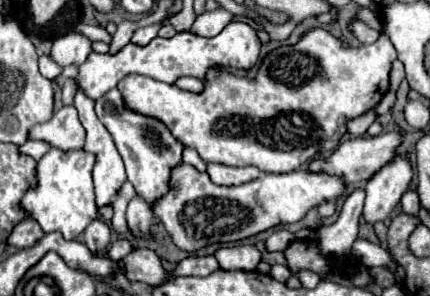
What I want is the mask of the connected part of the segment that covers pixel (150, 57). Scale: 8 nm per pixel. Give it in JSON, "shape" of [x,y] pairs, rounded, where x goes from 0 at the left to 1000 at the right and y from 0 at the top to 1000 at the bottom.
{"shape":[[[535,74],[507,122],[470,128],[447,108],[414,108],[405,128],[358,128],[344,155],[298,149],[270,189],[260,182],[223,182],[214,176],[205,203],[186,223],[186,250],[177,264],[181,291],[214,338],[237,331],[251,304],[270,297],[270,284],[298,250],[335,250],[358,270],[377,270],[405,284],[419,257],[456,257],[474,264],[484,230],[586,230],[600,209],[605,135],[591,95],[572,74]]]}

